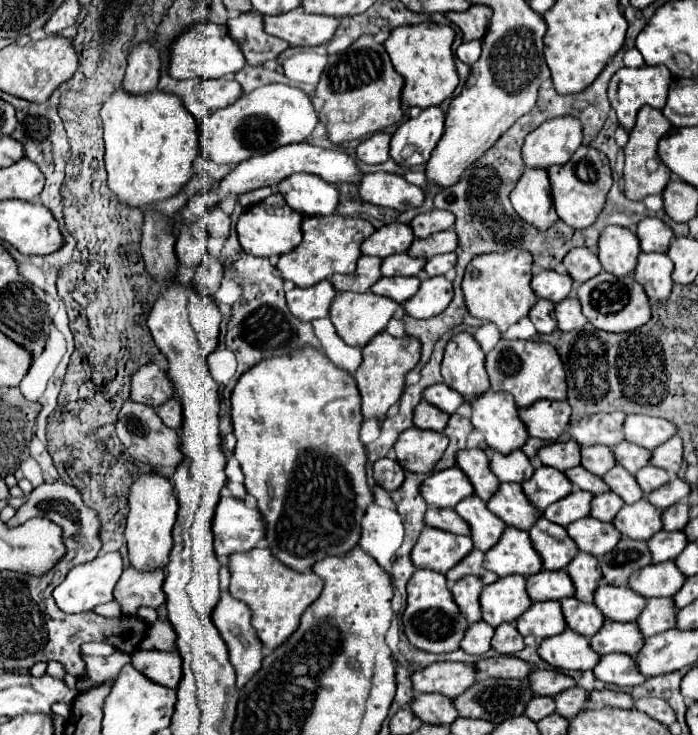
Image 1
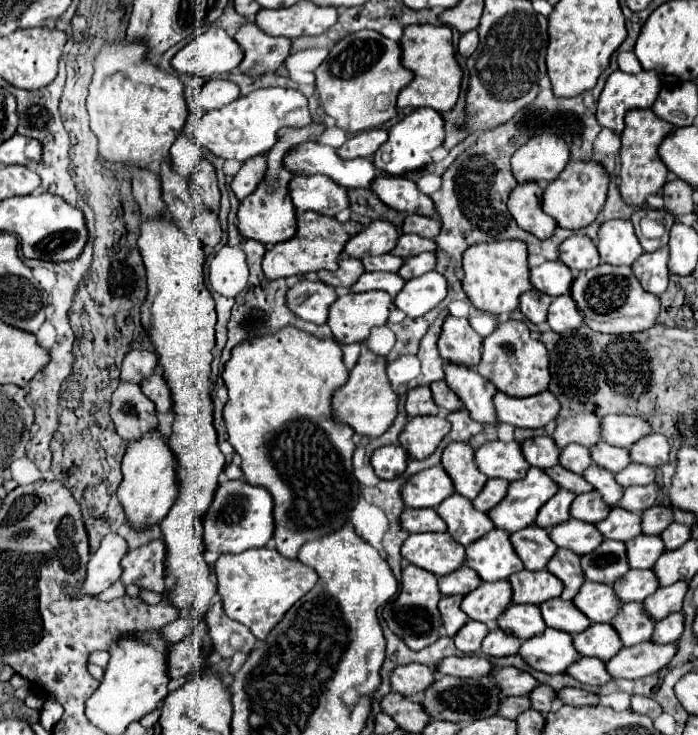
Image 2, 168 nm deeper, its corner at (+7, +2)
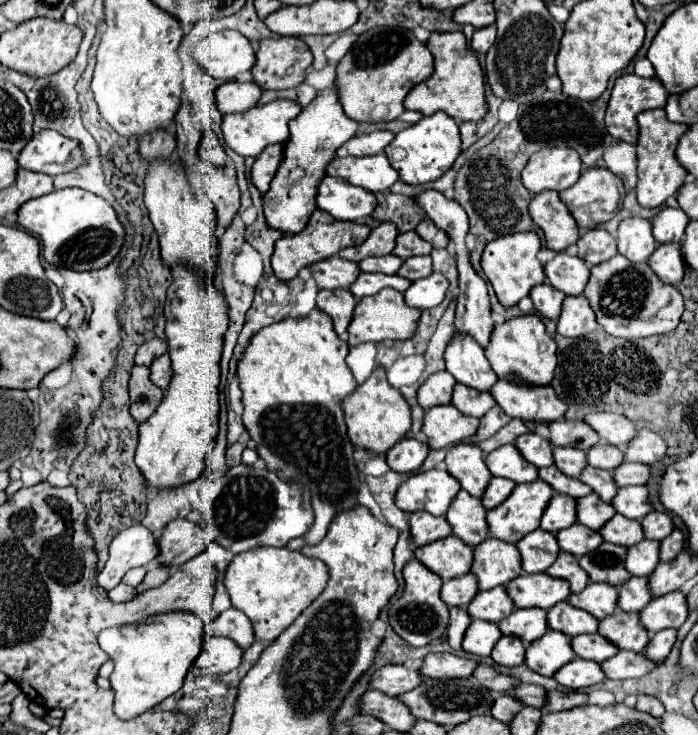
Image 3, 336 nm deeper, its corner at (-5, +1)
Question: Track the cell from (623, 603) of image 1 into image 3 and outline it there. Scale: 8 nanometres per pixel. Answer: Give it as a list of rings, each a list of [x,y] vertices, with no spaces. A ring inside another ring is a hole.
[[[588,583],[584,591],[568,597],[568,603],[572,607],[588,611],[598,621],[616,611],[616,601],[618,601],[618,589],[608,583]]]

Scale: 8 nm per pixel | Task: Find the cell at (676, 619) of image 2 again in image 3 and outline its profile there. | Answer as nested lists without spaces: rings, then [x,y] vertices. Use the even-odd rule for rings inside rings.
[[[664,629],[656,635],[652,635],[652,639],[644,651],[644,657],[648,661],[654,661],[654,663],[664,661],[668,657],[674,641],[676,641],[676,629]]]

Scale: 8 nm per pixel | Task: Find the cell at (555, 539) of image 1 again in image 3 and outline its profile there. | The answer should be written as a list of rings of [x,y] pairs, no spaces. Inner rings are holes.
[[[532,531],[516,543],[522,557],[522,571],[526,573],[544,573],[560,553],[558,541],[548,531]]]

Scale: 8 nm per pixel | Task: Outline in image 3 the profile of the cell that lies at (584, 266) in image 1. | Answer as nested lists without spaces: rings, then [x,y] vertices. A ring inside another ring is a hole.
[[[602,227],[584,231],[578,239],[578,257],[582,257],[588,265],[598,265],[616,255],[616,239]]]

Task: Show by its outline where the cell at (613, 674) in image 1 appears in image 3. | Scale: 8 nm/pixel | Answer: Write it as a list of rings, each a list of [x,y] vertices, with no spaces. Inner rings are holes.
[[[576,657],[558,669],[554,673],[554,679],[568,689],[582,689],[600,683],[604,679],[604,673],[596,661]]]

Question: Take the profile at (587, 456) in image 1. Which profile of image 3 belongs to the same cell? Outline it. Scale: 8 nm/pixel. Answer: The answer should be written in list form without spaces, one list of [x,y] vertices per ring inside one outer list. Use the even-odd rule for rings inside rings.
[[[554,447],[554,465],[568,477],[578,477],[586,463],[586,453],[574,447]]]

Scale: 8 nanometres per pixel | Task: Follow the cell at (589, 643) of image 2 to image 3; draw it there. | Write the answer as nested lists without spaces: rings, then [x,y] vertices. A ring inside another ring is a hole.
[[[592,633],[592,635],[578,635],[570,641],[576,657],[582,657],[582,659],[590,659],[592,657],[606,657],[610,659],[612,655],[618,653],[618,649],[608,641],[604,639],[600,633]]]

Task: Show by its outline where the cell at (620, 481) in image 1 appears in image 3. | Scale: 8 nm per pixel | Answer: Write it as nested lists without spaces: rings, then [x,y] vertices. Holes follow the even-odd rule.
[[[586,467],[580,477],[578,477],[582,483],[588,483],[588,487],[592,487],[592,491],[604,501],[604,503],[610,503],[612,497],[616,495],[618,491],[618,485],[614,483],[612,479],[612,473],[610,471],[604,471],[604,469],[596,469],[596,467]]]

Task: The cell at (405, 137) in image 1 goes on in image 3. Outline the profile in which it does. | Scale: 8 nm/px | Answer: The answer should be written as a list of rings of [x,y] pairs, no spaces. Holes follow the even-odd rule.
[[[434,113],[432,117],[422,117],[418,123],[400,131],[394,141],[386,147],[390,165],[400,173],[400,179],[408,185],[426,185],[440,179],[460,155],[460,129],[454,119],[446,113]]]

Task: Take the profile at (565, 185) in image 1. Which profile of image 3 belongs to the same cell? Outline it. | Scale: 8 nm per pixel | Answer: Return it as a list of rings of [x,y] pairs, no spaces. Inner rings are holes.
[[[590,167],[590,169],[584,169],[580,179],[576,181],[576,185],[572,185],[568,191],[562,191],[560,197],[566,203],[572,217],[576,219],[578,227],[594,229],[598,225],[606,223],[608,219],[612,219],[620,211],[622,199],[624,199],[624,183],[618,175],[614,175],[612,171],[608,171],[604,167]]]

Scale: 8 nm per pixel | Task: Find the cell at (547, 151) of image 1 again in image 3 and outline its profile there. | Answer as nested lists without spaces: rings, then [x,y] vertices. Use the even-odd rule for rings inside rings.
[[[568,147],[542,149],[530,157],[522,171],[522,185],[532,193],[546,189],[564,191],[572,187],[582,171],[580,155]]]

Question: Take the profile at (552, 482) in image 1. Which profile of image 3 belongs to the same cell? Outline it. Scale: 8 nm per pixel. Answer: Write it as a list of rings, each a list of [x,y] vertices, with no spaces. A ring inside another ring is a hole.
[[[540,479],[516,485],[500,507],[488,511],[490,535],[506,543],[518,543],[524,535],[540,527],[540,517],[552,495],[552,489]]]

